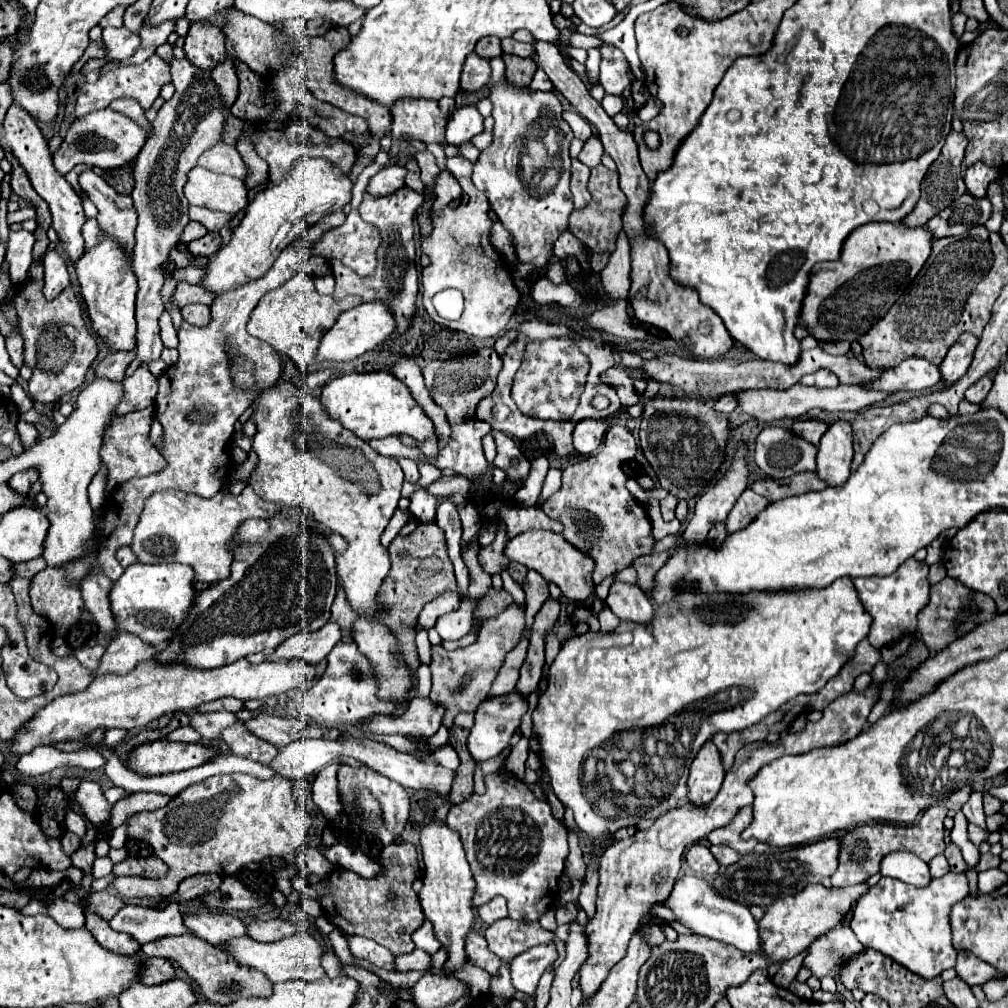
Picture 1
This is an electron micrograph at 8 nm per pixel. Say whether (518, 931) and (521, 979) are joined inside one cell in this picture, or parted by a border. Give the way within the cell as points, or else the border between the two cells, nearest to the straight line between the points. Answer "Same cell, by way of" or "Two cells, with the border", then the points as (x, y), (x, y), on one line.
Two cells, with the border (509, 962), (520, 955), (520, 953), (524, 953), (524, 951), (528, 951), (528, 949), (536, 945), (553, 941)

